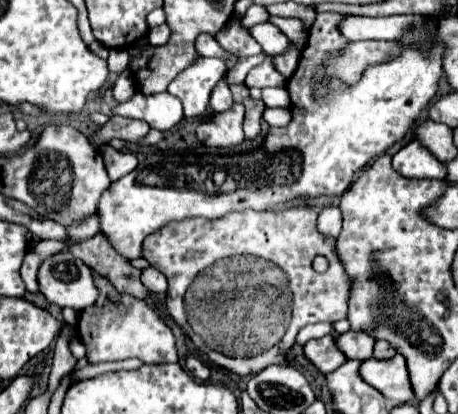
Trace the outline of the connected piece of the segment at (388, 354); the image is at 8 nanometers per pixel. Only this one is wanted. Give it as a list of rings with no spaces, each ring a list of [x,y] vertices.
[[[378,340],[378,342],[376,342],[376,346],[374,346],[374,358],[378,358],[378,360],[388,360],[388,358],[392,358],[394,354],[396,354],[396,350],[392,348],[390,342],[386,342],[386,340]]]

